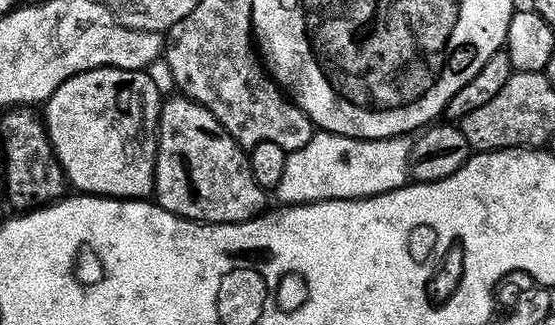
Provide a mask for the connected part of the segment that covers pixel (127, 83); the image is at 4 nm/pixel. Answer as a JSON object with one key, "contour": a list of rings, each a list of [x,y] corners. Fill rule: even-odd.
{"contour":[[[93,69],[68,79],[50,96],[50,100],[45,102],[44,124],[46,126],[46,136],[50,138],[50,144],[54,146],[54,154],[57,155],[58,162],[62,165],[62,171],[66,175],[67,182],[71,186],[75,185],[78,188],[75,190],[79,194],[91,197],[109,197],[120,201],[140,201],[155,196],[154,180],[156,179],[156,167],[158,166],[158,120],[162,114],[164,96],[162,97],[157,83],[149,77],[150,75],[146,71],[133,73],[123,69]]]}

